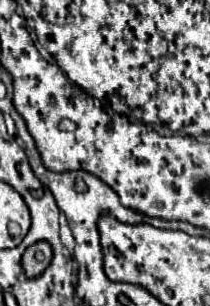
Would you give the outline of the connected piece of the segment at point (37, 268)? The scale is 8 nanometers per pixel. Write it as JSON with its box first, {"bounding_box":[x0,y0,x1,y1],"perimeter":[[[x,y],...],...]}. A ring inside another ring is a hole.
{"bounding_box":[22,241,52,279],"perimeter":[[[38,241],[30,245],[22,255],[22,269],[28,279],[38,277],[52,261],[52,247],[46,241]]]}

